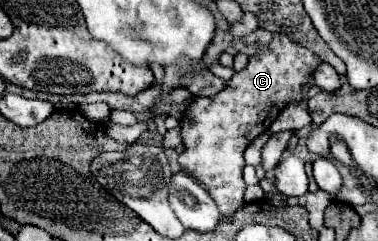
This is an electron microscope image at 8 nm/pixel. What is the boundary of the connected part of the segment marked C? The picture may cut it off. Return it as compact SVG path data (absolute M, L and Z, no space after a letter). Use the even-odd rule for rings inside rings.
M275 34L265 50L249 56L249 64L233 74L221 92L207 98L197 96L187 104L187 110L181 116L185 150L179 154L179 164L195 174L195 178L209 190L223 216L231 216L243 206L245 182L241 172L245 166L245 148L259 134L269 130L289 102L303 98L303 86L319 64L321 58L311 50L295 44L283 34Z

